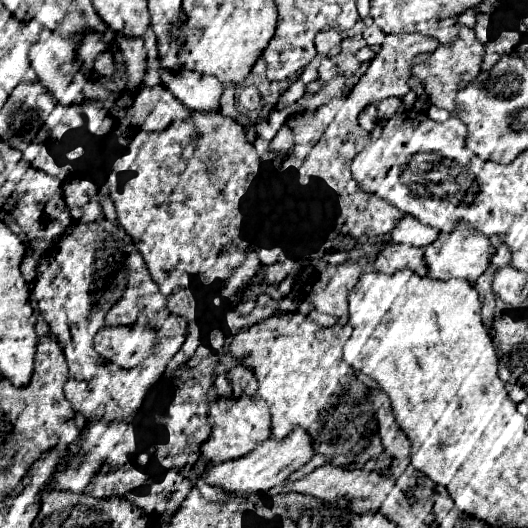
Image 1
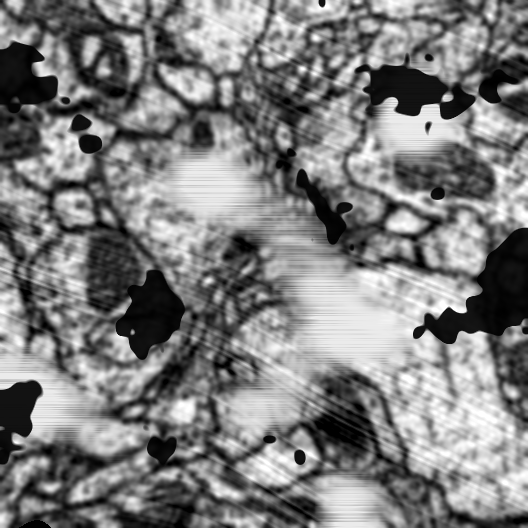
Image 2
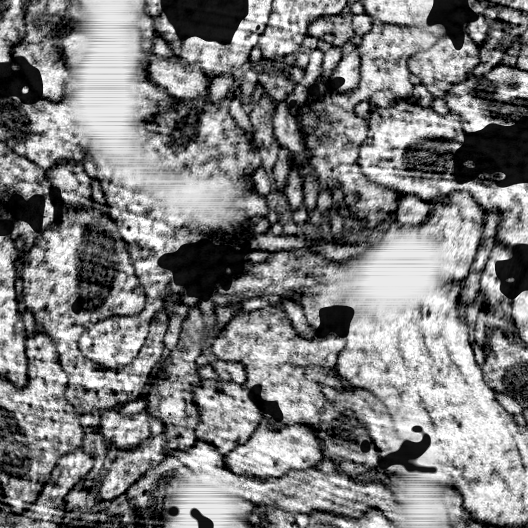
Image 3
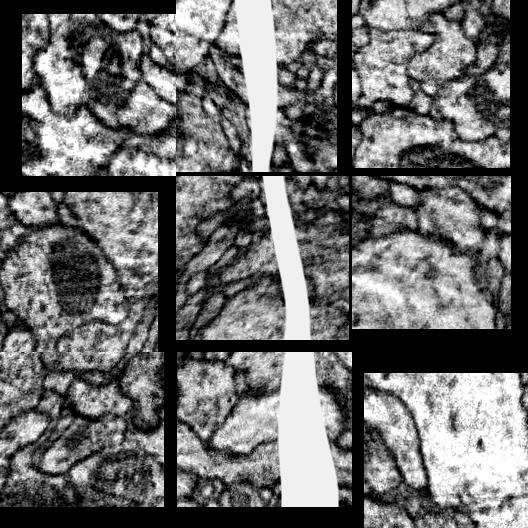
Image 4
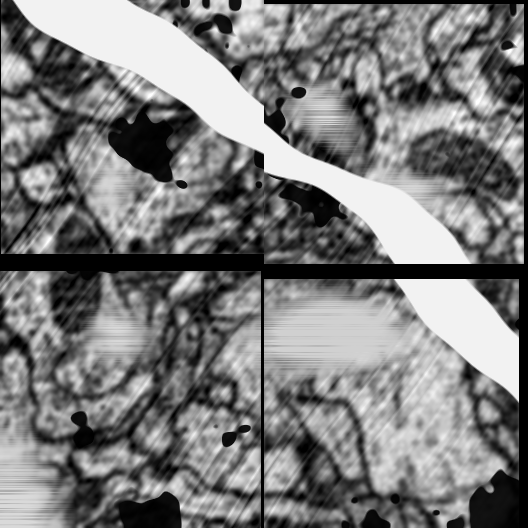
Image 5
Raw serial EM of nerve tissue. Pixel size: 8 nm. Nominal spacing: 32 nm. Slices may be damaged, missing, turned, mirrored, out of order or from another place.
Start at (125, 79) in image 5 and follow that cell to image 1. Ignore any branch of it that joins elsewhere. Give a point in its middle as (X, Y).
(200, 92)

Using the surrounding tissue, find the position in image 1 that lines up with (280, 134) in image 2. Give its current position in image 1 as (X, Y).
(281, 135)

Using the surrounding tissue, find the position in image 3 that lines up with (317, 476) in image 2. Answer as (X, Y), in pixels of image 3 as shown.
(310, 473)

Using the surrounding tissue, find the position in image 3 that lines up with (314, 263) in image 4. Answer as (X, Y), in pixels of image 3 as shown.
(302, 291)

